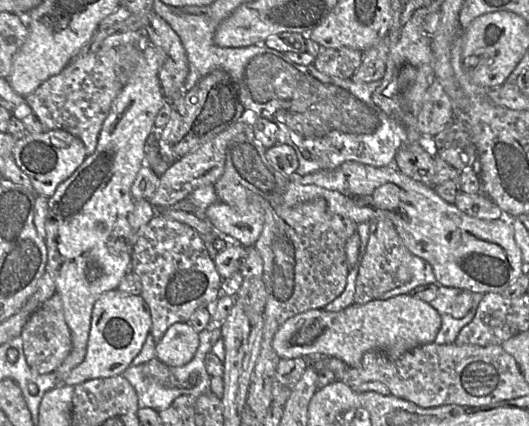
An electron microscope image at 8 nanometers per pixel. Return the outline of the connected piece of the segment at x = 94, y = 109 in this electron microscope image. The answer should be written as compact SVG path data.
M100 47L96 52L89 53L83 57L75 57L60 73L51 76L33 93L24 97L41 122L44 130L65 130L83 142L87 156L93 154L103 122L122 88L115 73L115 63L116 48Z

